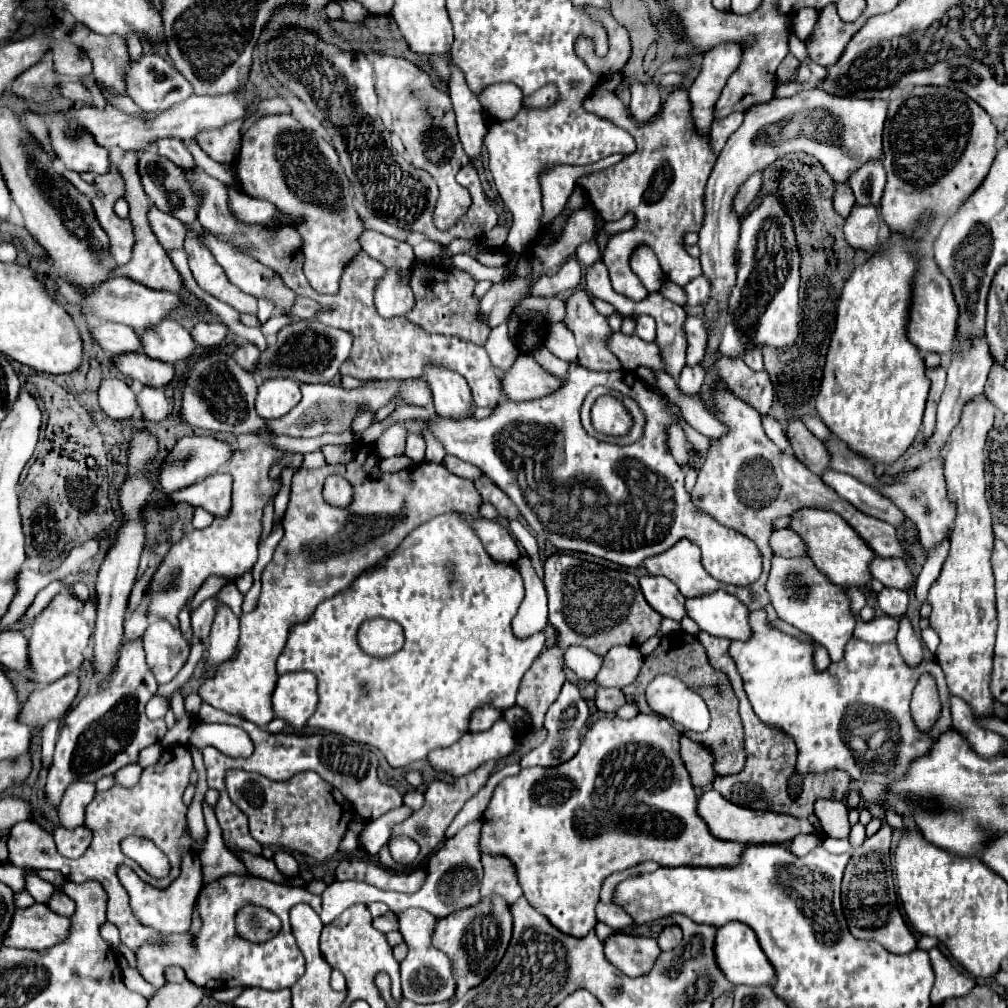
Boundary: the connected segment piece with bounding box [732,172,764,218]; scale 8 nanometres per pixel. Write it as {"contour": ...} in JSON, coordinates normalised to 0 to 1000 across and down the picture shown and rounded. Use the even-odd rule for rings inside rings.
{"contour":[[[748,171],[746,175],[742,175],[742,179],[738,183],[732,185],[730,194],[726,196],[726,208],[732,212],[732,216],[742,212],[744,204],[752,198],[752,192],[756,188],[756,179],[758,179],[758,173]]]}

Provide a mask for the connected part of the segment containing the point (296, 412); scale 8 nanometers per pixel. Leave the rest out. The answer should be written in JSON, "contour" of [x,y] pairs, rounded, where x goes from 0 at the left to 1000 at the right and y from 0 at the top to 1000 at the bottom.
{"contour":[[[407,375],[407,377],[363,377],[361,383],[343,387],[331,381],[302,381],[302,393],[284,413],[274,417],[262,417],[264,429],[272,427],[272,433],[292,433],[292,435],[308,435],[319,431],[341,431],[349,427],[349,417],[355,407],[375,409],[387,397],[395,395],[399,401],[429,405],[429,389],[423,377]]]}

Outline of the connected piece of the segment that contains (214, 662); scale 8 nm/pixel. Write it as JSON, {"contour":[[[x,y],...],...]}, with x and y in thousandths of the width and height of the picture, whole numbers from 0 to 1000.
{"contour":[[[216,599],[210,627],[204,637],[206,665],[212,665],[216,659],[230,653],[230,649],[234,647],[234,637],[236,637],[236,611],[232,611],[232,607],[226,601]]]}

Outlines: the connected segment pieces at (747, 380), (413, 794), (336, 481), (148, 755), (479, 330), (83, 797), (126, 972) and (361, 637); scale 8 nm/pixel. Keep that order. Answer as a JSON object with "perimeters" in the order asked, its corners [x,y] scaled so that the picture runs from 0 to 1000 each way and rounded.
{"perimeters":[[[[714,353],[708,367],[734,397],[750,405],[754,411],[760,411],[764,407],[768,397],[768,385],[760,367],[748,369],[738,361],[736,355],[724,353]]],[[[405,784],[405,786],[401,788],[401,798],[407,800],[409,804],[415,804],[415,802],[421,798],[419,786],[415,786],[415,784]]],[[[327,472],[321,480],[321,494],[331,502],[343,502],[349,496],[349,484],[339,472]]],[[[153,738],[153,740],[149,740],[149,742],[139,744],[139,748],[137,748],[137,758],[139,758],[141,762],[153,758],[153,756],[157,754],[159,746],[161,746],[161,740],[159,740],[159,738]]],[[[413,260],[407,268],[407,284],[411,288],[413,302],[403,315],[427,331],[454,333],[458,337],[480,343],[486,331],[486,323],[476,317],[476,296],[470,294],[472,278],[456,266],[437,266],[429,260]]],[[[71,778],[58,800],[58,812],[60,817],[67,823],[73,823],[83,817],[83,802],[89,798],[89,794],[95,790],[93,778]]],[[[133,960],[123,961],[121,963],[121,972],[123,972],[123,976],[127,982],[137,984],[137,986],[141,986],[143,990],[149,990],[149,988],[155,984],[155,980],[153,980],[151,976],[147,976],[145,972],[141,972],[141,968],[139,968]]],[[[365,615],[355,625],[355,637],[363,649],[385,652],[399,643],[401,627],[399,621],[389,615]]]]}

